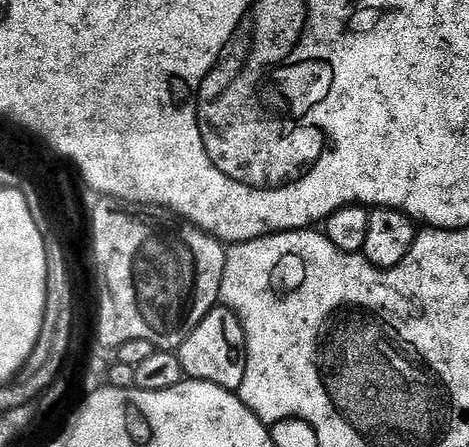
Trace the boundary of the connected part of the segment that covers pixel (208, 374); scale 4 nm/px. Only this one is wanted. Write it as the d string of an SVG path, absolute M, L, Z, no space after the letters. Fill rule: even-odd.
M217 304L186 336L186 340L179 348L180 363L185 375L198 382L209 382L227 390L239 391L242 376L246 376L246 336L240 323L240 318L233 310L223 304Z

